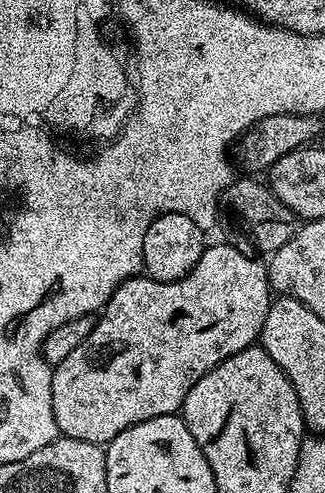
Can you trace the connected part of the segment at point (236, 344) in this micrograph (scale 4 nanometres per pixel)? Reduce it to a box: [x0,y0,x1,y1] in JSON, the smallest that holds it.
[51,243,273,445]

